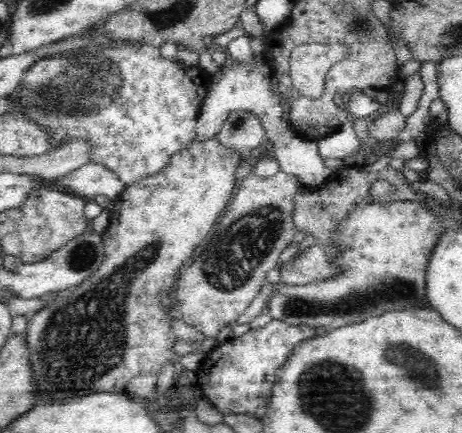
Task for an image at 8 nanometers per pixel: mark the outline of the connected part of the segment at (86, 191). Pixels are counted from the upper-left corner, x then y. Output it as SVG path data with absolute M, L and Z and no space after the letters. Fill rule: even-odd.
M89 162L67 175L60 176L55 181L60 186L64 185L74 193L83 195L85 199L93 200L97 195L101 195L109 202L117 199L126 187L115 172L95 162Z

